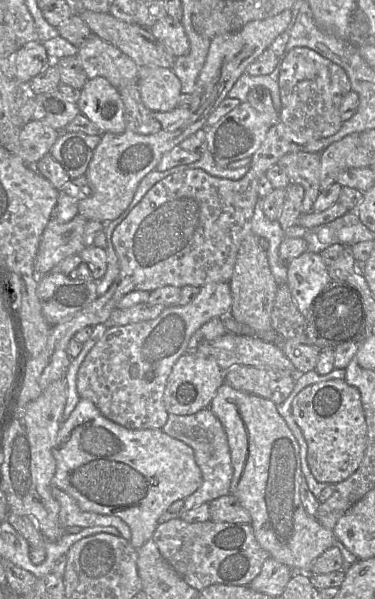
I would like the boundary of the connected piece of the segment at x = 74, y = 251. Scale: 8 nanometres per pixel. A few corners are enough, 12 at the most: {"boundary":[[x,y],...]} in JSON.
{"boundary":[[50,219],[34,262],[39,277],[86,248],[88,220]]}

